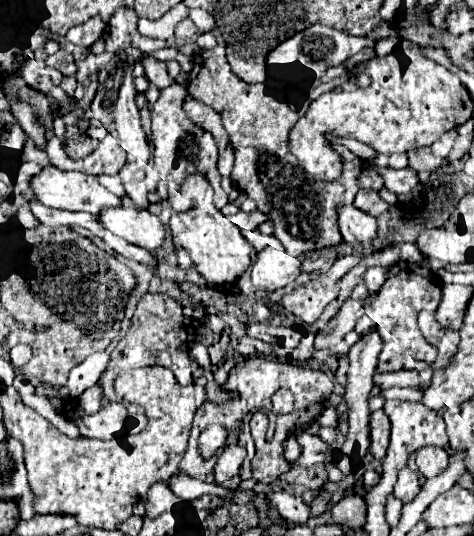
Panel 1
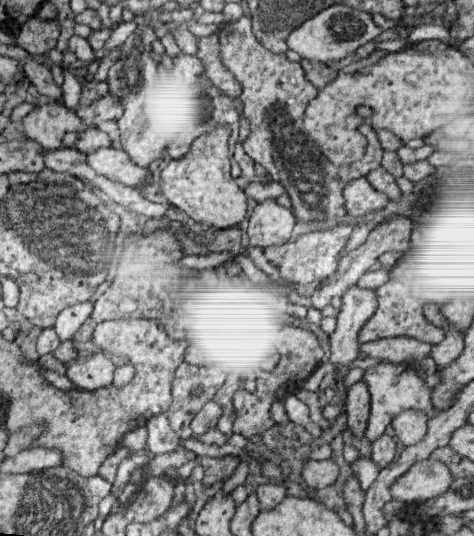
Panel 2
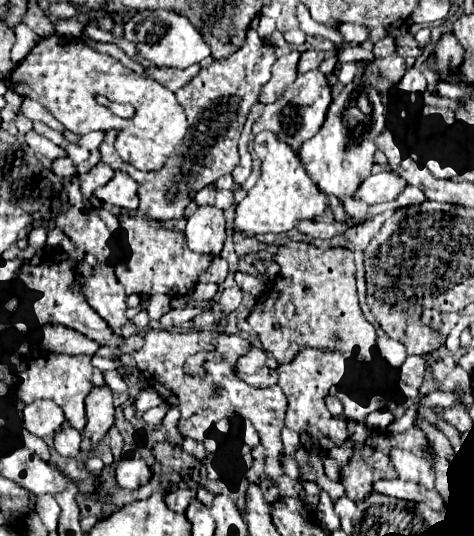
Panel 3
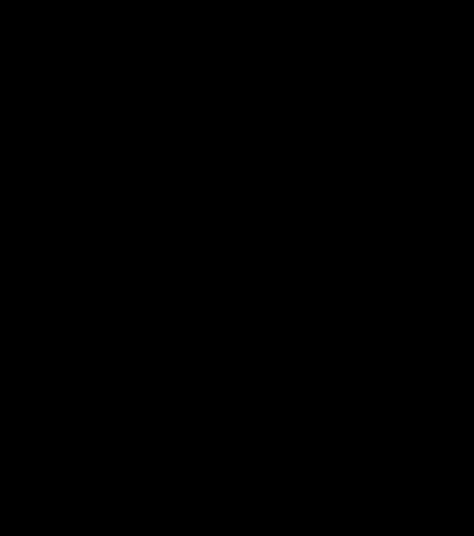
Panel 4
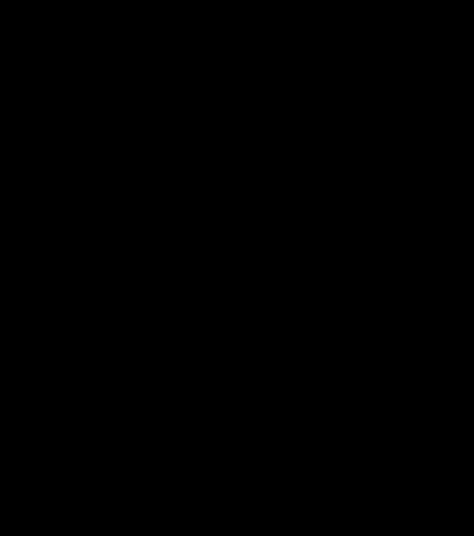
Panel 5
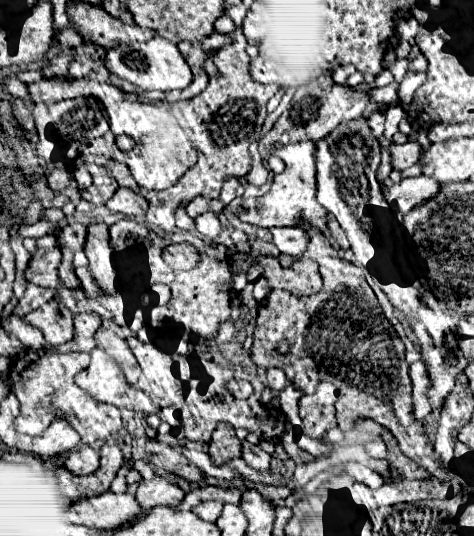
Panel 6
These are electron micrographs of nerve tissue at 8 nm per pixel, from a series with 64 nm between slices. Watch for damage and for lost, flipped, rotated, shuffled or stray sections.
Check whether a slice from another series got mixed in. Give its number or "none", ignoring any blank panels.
none

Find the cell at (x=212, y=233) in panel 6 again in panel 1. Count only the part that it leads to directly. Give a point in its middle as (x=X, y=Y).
(x=275, y=269)

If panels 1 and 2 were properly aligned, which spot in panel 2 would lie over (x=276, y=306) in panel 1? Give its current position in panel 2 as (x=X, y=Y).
(x=269, y=267)

